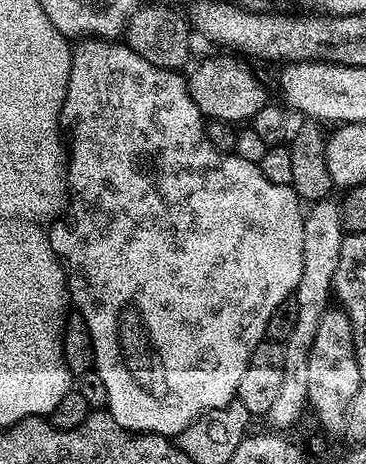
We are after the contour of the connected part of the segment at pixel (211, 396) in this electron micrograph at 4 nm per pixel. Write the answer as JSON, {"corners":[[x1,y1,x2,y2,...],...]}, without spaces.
{"corners":[[90,36,75,46,78,47,75,50,73,47,69,55,70,75,62,105,62,122,68,131,66,181,70,195,64,214,66,226,55,224,50,227,50,243,66,267,69,301,88,324,88,332,92,332,94,369,108,387,109,414,125,430,176,436,201,414,224,408,237,399,240,376,244,376,244,368,248,368,254,349,266,338,269,317,300,284,304,268,304,206,293,186,264,180,264,172,260,172,258,163,244,160,235,153,221,154,207,140,206,122,192,100,189,81,179,71,165,70,148,63,118,40]]}

